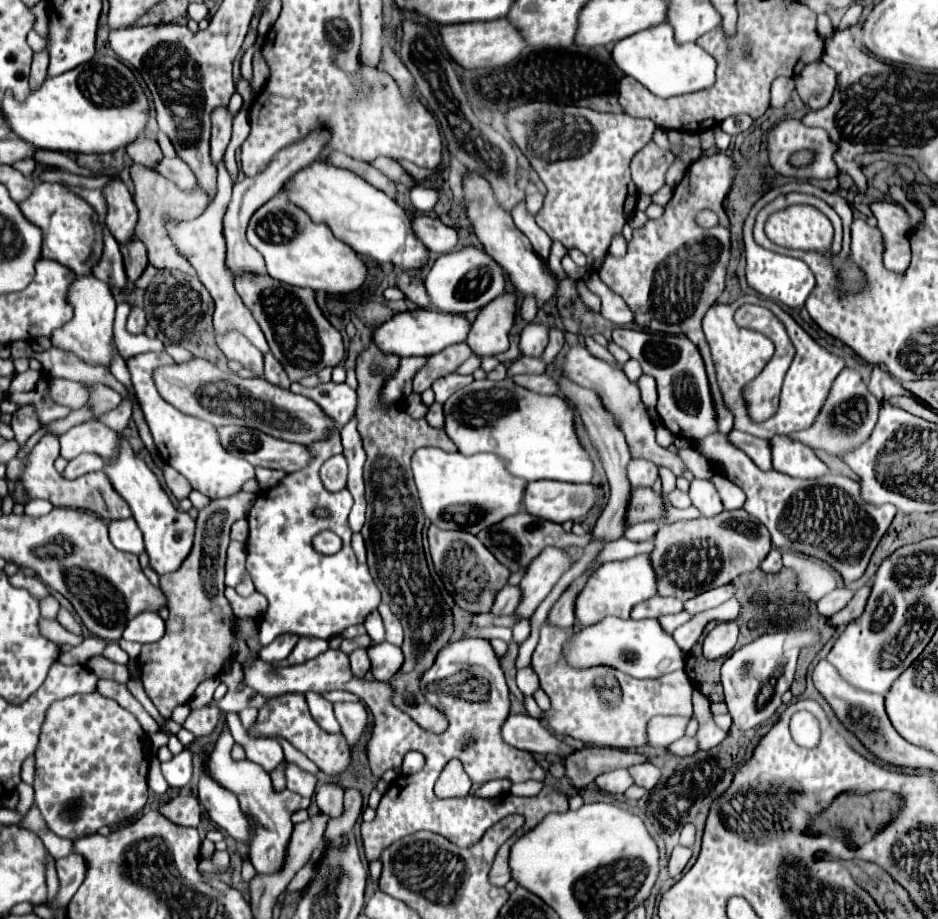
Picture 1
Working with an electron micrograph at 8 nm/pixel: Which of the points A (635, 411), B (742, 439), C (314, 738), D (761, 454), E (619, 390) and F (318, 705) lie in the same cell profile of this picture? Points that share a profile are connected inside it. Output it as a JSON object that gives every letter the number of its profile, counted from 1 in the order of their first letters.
{"A":1,"B":2,"C":3,"D":2,"E":1,"F":4}

